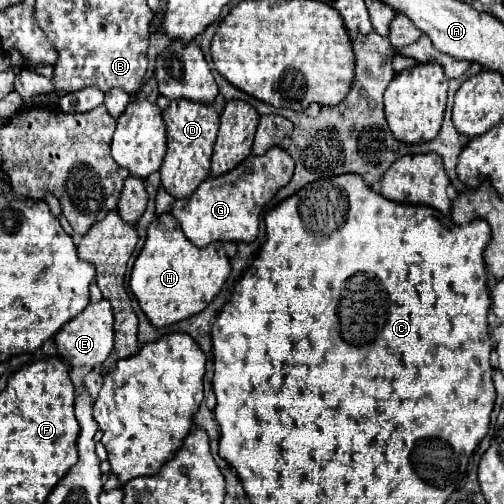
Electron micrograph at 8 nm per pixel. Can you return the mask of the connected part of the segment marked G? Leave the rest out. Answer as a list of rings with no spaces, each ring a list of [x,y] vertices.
[[[270,148],[264,156],[250,154],[228,174],[218,178],[206,178],[200,188],[190,196],[176,200],[172,216],[180,222],[184,234],[192,244],[204,248],[214,240],[252,242],[258,232],[258,218],[262,208],[274,198],[278,188],[290,182],[294,174],[294,160],[282,148]]]

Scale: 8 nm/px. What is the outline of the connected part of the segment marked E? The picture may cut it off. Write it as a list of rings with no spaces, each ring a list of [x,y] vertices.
[[[100,300],[96,304],[88,304],[84,312],[74,316],[60,332],[54,336],[58,356],[70,364],[70,366],[100,366],[108,354],[112,352],[112,342],[114,342],[114,316],[112,316],[112,306],[108,300]]]

